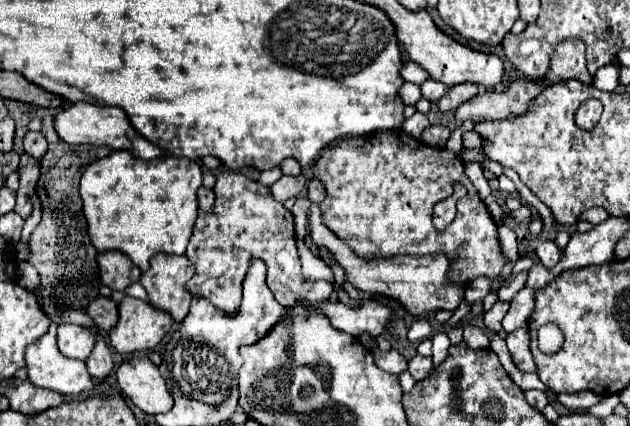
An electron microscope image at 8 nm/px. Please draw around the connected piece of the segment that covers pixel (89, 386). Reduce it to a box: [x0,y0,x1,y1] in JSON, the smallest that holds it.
[25,324,97,396]

